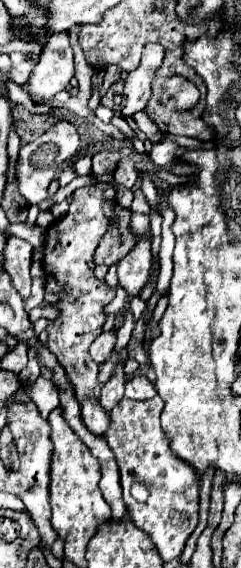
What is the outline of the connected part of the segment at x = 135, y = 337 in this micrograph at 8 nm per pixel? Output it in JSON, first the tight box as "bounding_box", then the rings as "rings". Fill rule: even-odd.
{"bounding_box":[128,311,148,365],"rings":[[[148,311],[142,313],[140,321],[136,321],[136,327],[132,331],[132,339],[128,343],[128,357],[130,359],[136,359],[140,365],[146,365],[148,363],[148,357],[146,357],[146,351],[144,351],[144,331],[146,331],[146,317],[148,317]]]}

